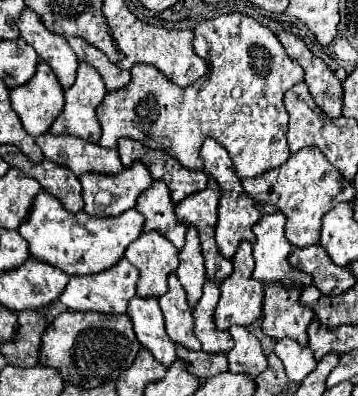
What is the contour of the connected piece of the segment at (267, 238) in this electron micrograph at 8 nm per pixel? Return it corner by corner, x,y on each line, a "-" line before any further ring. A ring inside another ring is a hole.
278,210
274,214
262,216
258,224
254,224
256,242
252,246
254,256
254,272
252,276
264,284
270,282
282,282
282,284
304,284
310,286
310,274
296,270
288,264
288,252
292,250
292,244
284,236
284,224
286,216

